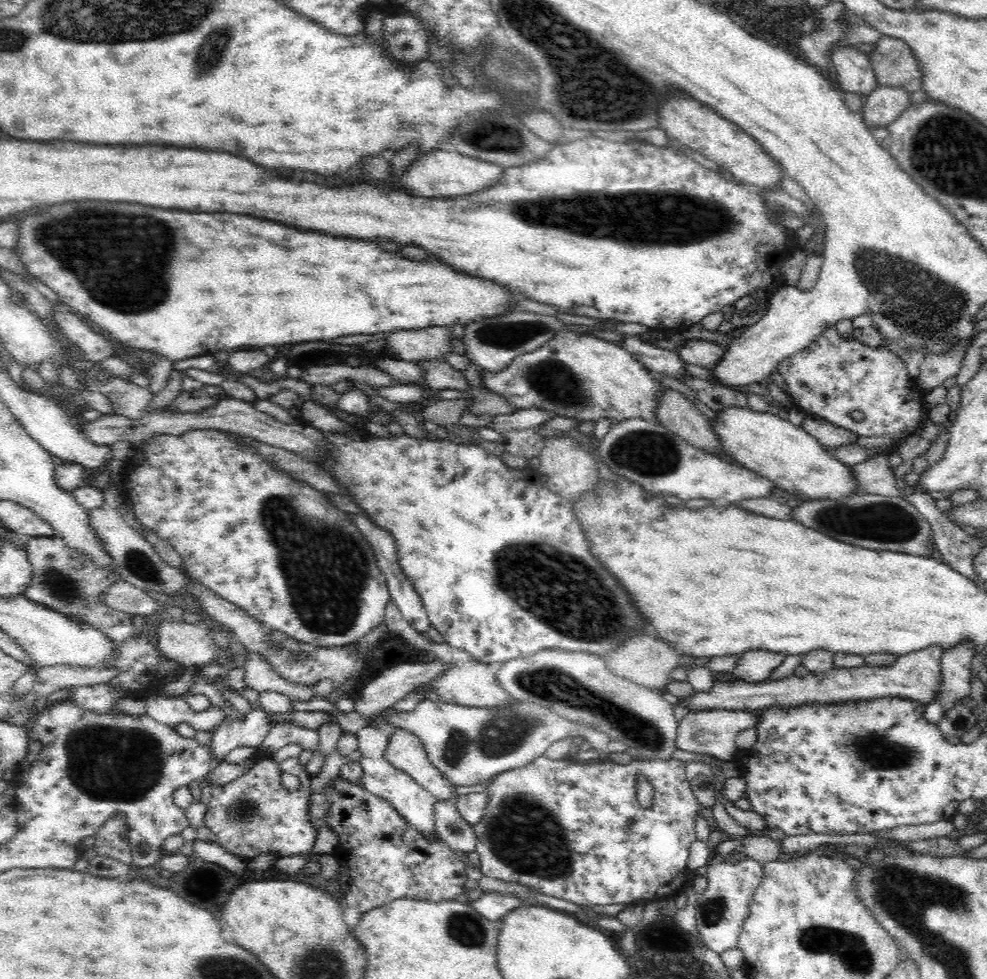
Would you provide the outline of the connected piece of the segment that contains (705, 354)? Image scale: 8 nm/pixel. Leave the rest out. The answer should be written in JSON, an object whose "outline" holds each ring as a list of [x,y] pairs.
{"outline":[[[692,338],[686,340],[686,344],[679,348],[678,355],[687,364],[696,364],[712,370],[720,362],[720,356],[724,356],[724,352],[726,348],[719,346],[719,343]]]}

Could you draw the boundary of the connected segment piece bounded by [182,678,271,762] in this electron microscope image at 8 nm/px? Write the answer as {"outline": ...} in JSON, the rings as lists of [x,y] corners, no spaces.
{"outline":[[[200,678],[198,682],[192,686],[192,688],[182,696],[182,698],[188,698],[188,696],[194,693],[205,693],[205,695],[210,699],[210,704],[221,708],[225,712],[225,719],[222,724],[214,730],[210,744],[211,760],[217,758],[222,762],[225,756],[233,751],[235,748],[248,746],[248,747],[259,747],[269,733],[269,728],[271,727],[270,721],[268,721],[268,713],[262,711],[262,709],[251,709],[249,712],[243,712],[234,708],[234,706],[224,698],[222,693],[218,691],[218,687],[212,683],[206,682],[206,680]]]}

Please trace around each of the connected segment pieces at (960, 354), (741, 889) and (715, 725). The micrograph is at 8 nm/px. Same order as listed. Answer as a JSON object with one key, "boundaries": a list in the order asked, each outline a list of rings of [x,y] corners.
{"boundaries":[[[[958,343],[952,346],[948,352],[942,354],[928,354],[920,366],[921,373],[915,381],[922,391],[931,392],[936,386],[942,383],[950,376],[958,374],[962,366],[966,343]]],[[[750,857],[744,860],[726,858],[723,862],[706,867],[702,871],[707,878],[707,889],[696,903],[697,930],[703,944],[718,954],[738,948],[738,938],[748,918],[748,908],[760,880],[764,876],[762,863]]],[[[696,710],[690,711],[678,723],[676,732],[676,746],[680,750],[688,752],[699,752],[715,756],[720,762],[731,760],[736,762],[736,754],[739,750],[736,746],[736,737],[742,730],[756,728],[758,715],[744,710]]]]}

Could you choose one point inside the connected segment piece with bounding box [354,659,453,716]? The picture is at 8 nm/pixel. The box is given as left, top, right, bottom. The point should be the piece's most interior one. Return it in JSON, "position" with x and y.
{"position":[385,688]}

